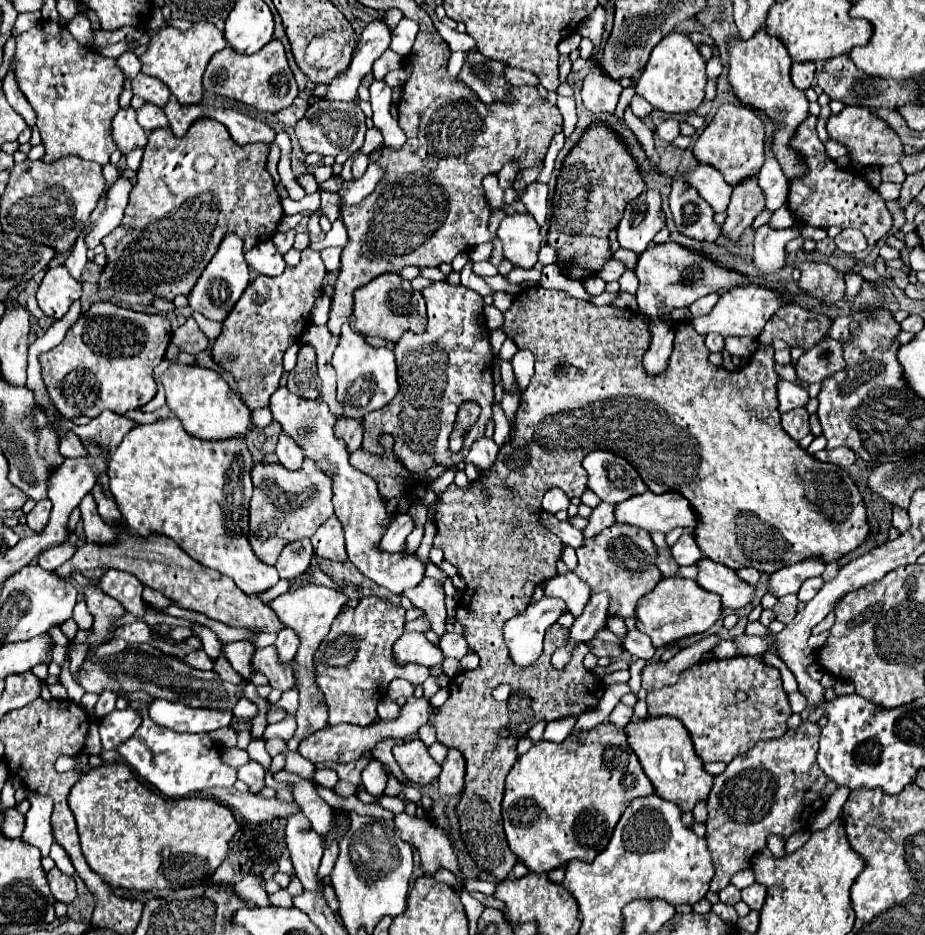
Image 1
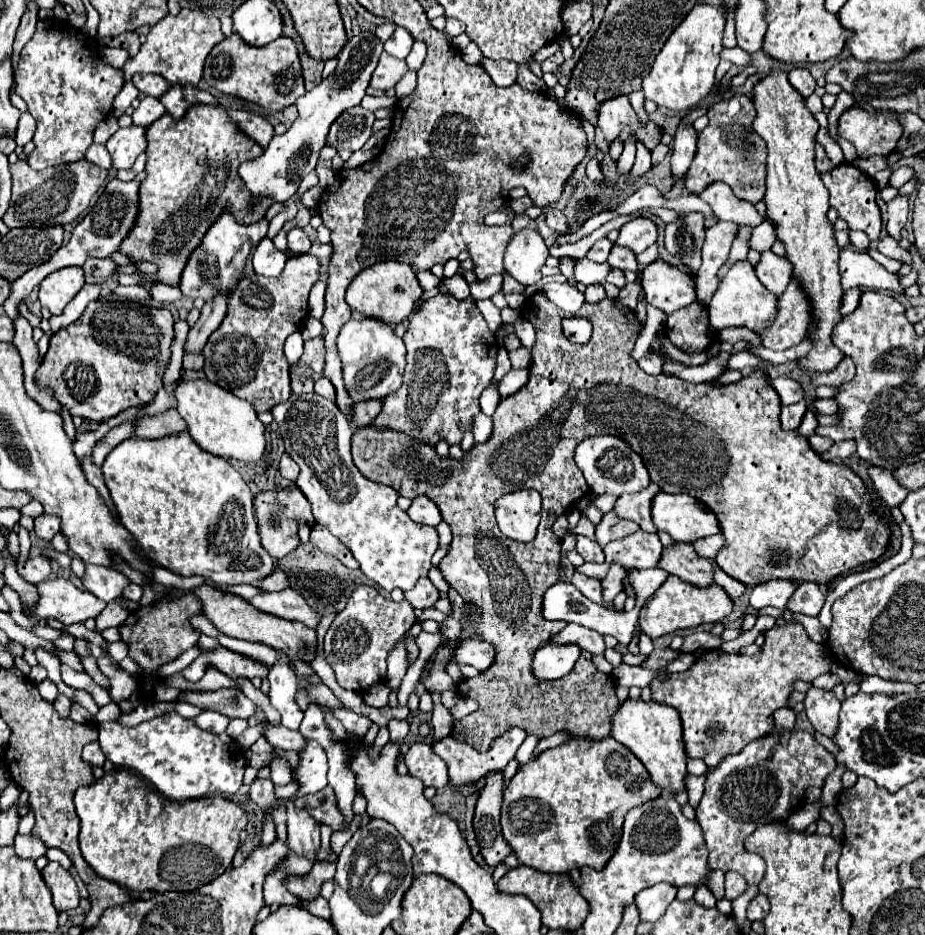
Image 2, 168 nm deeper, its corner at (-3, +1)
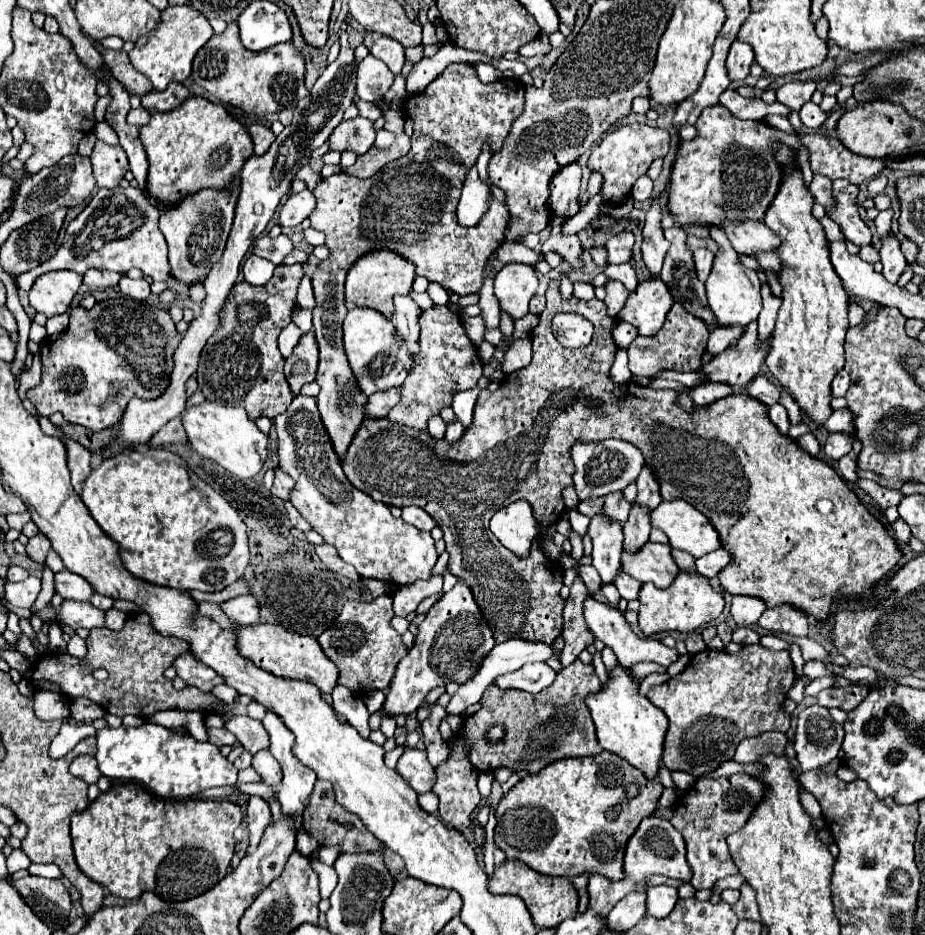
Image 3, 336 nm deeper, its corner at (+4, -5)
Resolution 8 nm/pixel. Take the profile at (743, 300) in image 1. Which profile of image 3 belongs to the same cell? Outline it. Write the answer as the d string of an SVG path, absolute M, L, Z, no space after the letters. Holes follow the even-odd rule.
M710 229L710 237L718 243L718 253L714 259L714 267L710 271L710 277L706 281L706 295L708 295L708 305L714 311L716 319L720 325L740 325L746 327L750 321L756 321L760 309L762 309L762 299L760 299L760 279L758 273L752 269L746 269L740 263L738 253L732 249L726 233L722 229Z

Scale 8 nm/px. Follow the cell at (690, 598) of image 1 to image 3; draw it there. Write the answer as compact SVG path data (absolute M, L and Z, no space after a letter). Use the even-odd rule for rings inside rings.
M680 569L674 583L666 589L658 589L652 583L644 583L638 593L640 611L638 611L638 625L644 635L654 635L662 631L684 631L690 633L694 629L700 629L708 625L712 619L716 619L724 609L722 593L714 589L710 579Z

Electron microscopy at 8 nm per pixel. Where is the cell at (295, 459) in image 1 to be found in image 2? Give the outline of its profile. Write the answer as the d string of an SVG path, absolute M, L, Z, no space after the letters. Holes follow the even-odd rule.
M283 453L281 461L279 461L279 471L287 481L295 481L299 475L299 465L287 453Z

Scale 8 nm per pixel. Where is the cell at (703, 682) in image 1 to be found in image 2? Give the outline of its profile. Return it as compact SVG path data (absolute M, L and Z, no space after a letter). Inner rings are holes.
M785 623L785 625L781 625L781 627L773 627L773 629L769 629L769 631L765 633L765 645L763 645L763 651L765 651L763 657L747 657L747 655L741 655L741 653L739 653L739 655L731 655L731 653L719 651L719 649L703 651L703 653L697 657L697 661L695 661L687 671L683 671L683 673L673 673L667 681L657 681L657 679L653 679L653 681L649 683L649 687L651 687L651 695L653 695L653 701L657 701L657 703L667 703L667 705L671 705L671 707L675 707L675 709L679 711L681 721L683 721L683 727L685 727L685 749L687 749L687 755L689 755L689 757L699 757L699 759L703 759L709 767L717 767L717 765L721 763L723 757L733 755L733 753L739 753L739 751L741 751L747 743L751 743L753 739L765 737L765 735L769 735L769 733L773 731L773 727L775 727L773 713L775 713L777 709L781 709L781 707L787 705L787 697L791 695L791 691L793 691L793 683L795 683L797 679L801 679L801 681L813 681L817 675L831 671L831 661L825 657L825 653L827 653L825 643L815 643L815 641L807 635L807 631L805 631L805 627L803 627L801 623Z

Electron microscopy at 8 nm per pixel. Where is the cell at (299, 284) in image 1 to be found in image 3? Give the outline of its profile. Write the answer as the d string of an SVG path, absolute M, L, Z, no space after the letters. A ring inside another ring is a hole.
M298 263L278 265L272 279L262 287L246 281L232 287L224 307L220 309L220 325L206 341L196 371L200 391L208 401L244 407L252 421L262 415L274 419L290 407L294 395L282 371L284 357L278 351L278 335L290 323L302 275L304 269Z

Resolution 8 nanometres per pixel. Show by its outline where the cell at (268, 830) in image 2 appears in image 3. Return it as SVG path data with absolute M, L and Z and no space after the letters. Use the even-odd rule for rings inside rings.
M250 797L248 809L246 809L246 821L248 821L248 831L250 831L250 847L256 847L260 843L260 837L266 825L272 821L268 803L260 797Z

